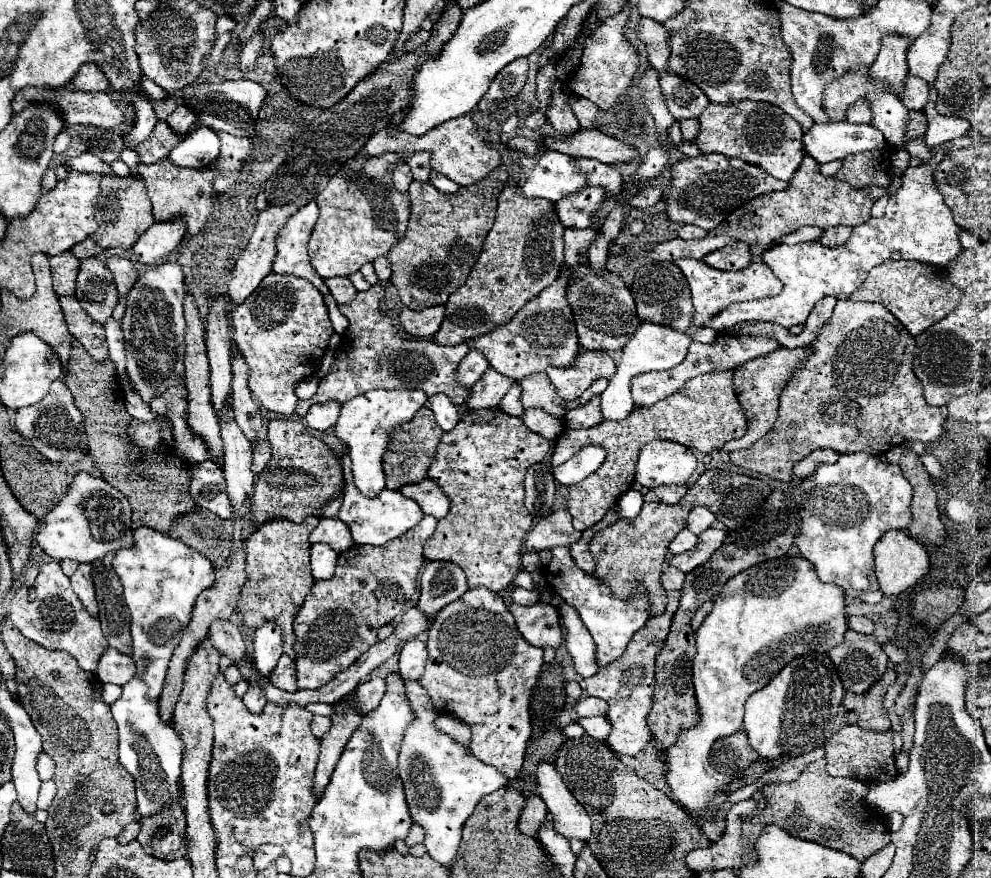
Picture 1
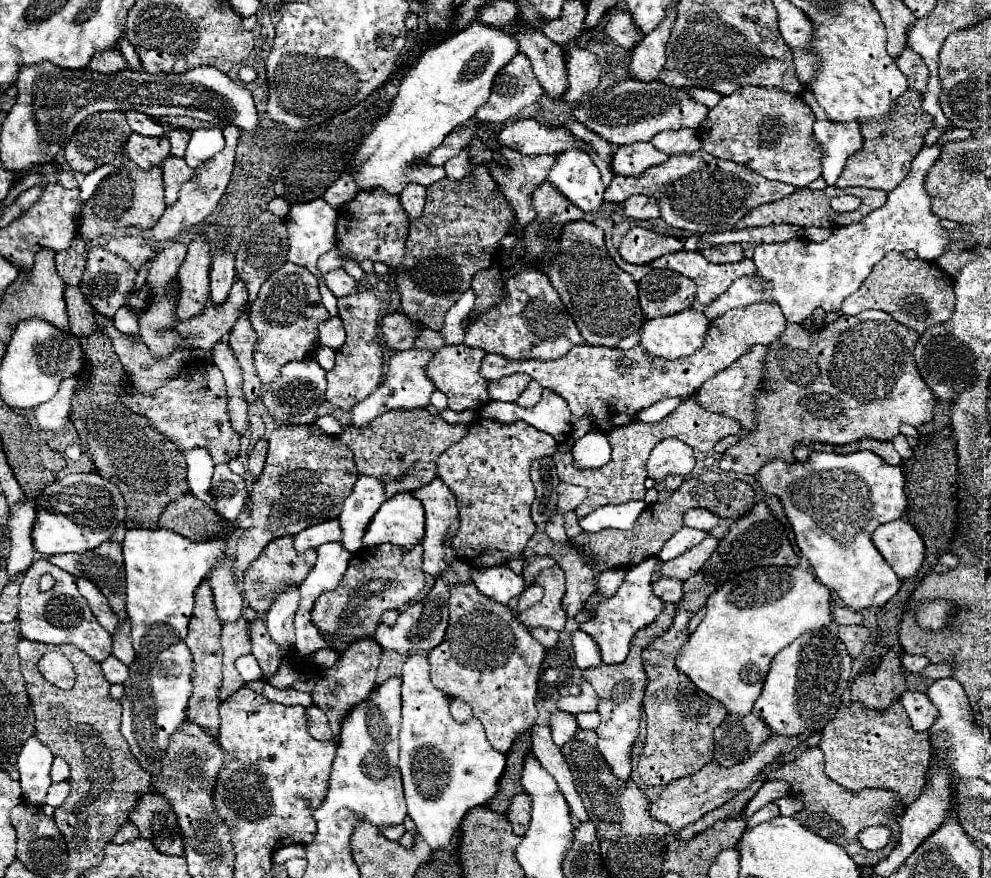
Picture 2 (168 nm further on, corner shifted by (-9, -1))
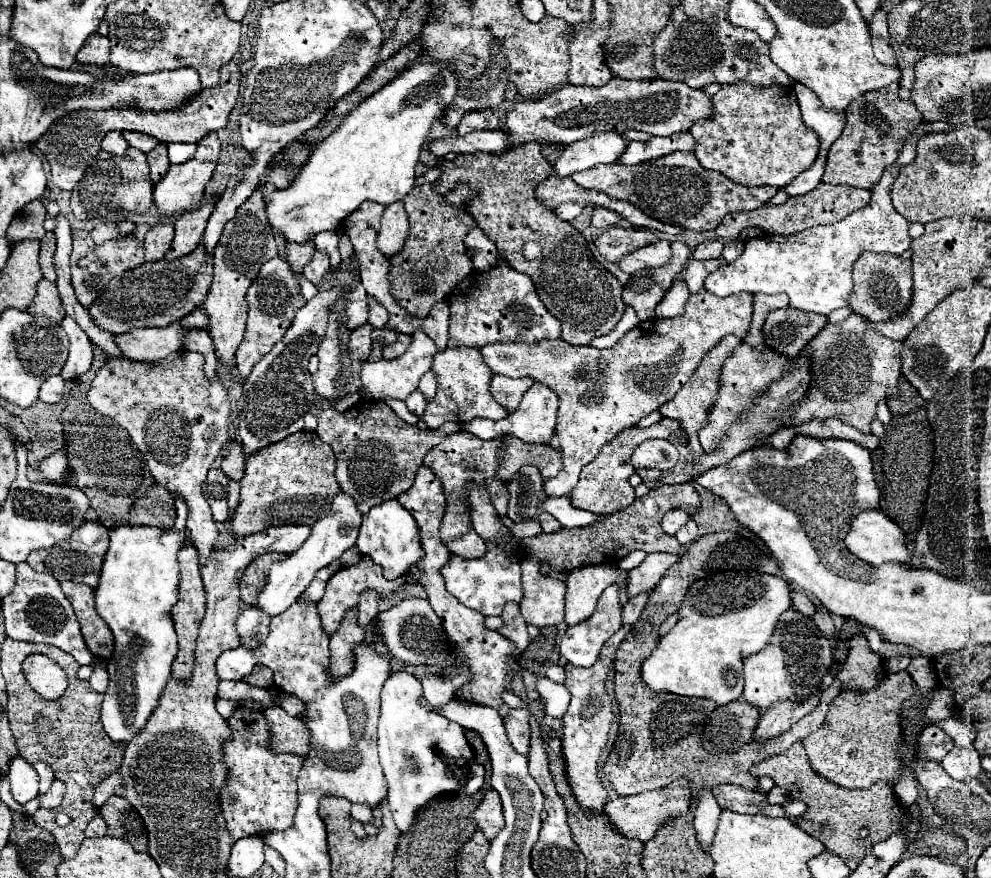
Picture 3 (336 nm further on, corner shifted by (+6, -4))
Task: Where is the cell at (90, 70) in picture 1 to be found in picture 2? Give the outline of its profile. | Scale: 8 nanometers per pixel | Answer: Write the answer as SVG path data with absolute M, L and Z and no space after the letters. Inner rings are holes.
M105 50L105 52L97 52L91 58L87 68L93 72L101 72L101 74L115 74L115 72L125 70L127 62L117 50Z

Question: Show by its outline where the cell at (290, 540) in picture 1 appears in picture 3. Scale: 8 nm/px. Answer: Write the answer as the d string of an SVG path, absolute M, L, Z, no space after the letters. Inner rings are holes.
M266 553L266 555L260 555L256 557L248 567L246 567L246 573L240 581L240 597L246 605L256 605L256 599L258 599L258 593L264 589L266 585L266 577L268 577L268 569L274 561L280 561L284 559L286 555L284 553Z

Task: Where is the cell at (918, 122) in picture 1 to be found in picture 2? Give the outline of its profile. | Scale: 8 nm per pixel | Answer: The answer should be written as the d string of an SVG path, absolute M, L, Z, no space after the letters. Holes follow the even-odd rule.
M907 90L907 94L903 94L903 98L899 100L899 112L895 112L895 118L891 118L891 122L861 124L865 144L861 152L855 152L847 160L835 186L837 188L863 186L863 188L879 188L885 192L895 190L907 176L913 158L923 148L923 136L933 128L933 118L923 112L921 102L923 100L919 94L915 94L915 90Z

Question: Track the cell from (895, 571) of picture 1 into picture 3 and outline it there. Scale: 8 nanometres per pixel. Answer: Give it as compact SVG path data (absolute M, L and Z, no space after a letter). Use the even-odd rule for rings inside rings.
M876 509L860 511L852 519L844 545L870 565L882 565L886 561L908 563L910 557L904 543L904 531Z

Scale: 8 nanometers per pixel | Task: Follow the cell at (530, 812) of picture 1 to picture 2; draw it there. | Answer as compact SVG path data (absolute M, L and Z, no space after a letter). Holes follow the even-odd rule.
M519 794L513 798L511 806L509 806L509 822L513 826L513 832L517 836L525 836L527 828L529 828L529 820L531 820L531 798L525 794Z

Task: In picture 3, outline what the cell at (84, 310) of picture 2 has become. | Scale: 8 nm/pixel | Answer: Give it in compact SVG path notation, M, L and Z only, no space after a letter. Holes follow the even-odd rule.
M42 279L40 285L36 287L36 297L34 297L34 301L30 303L30 307L26 311L32 313L32 315L46 315L46 317L50 317L50 319L54 319L58 323L66 315L56 285L46 281L46 279Z

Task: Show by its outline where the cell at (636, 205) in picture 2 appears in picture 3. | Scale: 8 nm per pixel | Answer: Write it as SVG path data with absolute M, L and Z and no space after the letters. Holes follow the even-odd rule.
M596 207L596 209L592 211L592 225L598 227L598 229L612 227L612 225L616 225L618 221L620 221L618 213L612 213L612 211L608 211L608 209L600 209L600 207Z

